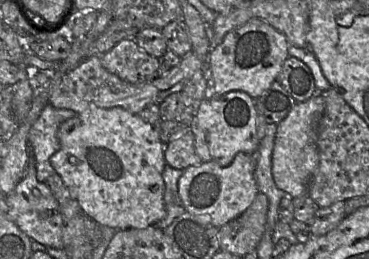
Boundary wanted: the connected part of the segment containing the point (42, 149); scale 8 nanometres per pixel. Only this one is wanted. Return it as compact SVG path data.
M48 103L32 125L27 141L35 158L38 182L46 183L49 176L56 173L50 158L60 148L59 126L76 114L73 110L57 109Z

